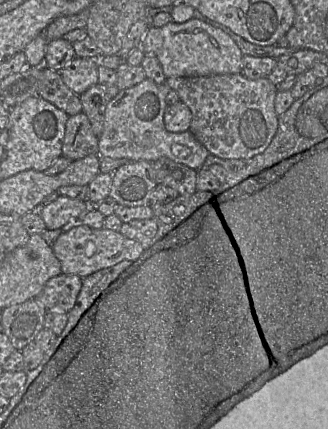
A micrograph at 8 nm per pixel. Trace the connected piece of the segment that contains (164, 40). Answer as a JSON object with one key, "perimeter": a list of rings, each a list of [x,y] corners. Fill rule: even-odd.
{"perimeter":[[[197,18],[183,23],[173,21],[161,27],[151,26],[141,42],[145,55],[154,55],[166,78],[240,74],[243,54],[224,31]]]}

